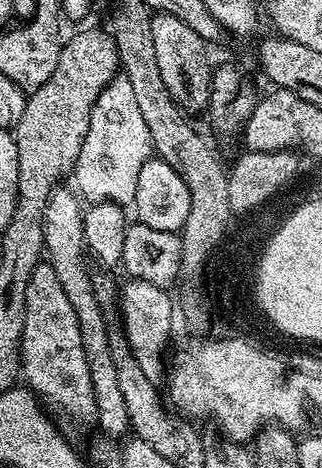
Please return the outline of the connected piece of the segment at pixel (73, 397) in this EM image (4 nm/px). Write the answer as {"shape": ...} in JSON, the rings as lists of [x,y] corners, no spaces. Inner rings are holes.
{"shape":[[[39,261],[28,280],[28,288],[24,292],[24,312],[21,377],[39,399],[51,402],[62,413],[61,429],[71,439],[78,438],[90,425],[95,425],[98,409],[88,360],[84,356],[84,344],[80,340],[80,320],[76,320],[76,308],[72,308],[72,300],[68,300],[49,261]]]}

